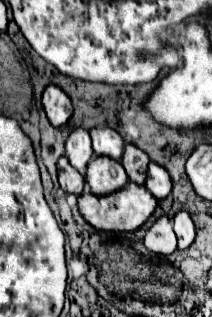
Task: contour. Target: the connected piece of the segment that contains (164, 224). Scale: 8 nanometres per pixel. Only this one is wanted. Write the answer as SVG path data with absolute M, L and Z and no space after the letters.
M162 214L146 232L144 244L150 252L168 256L176 250L176 234L172 230L172 222L166 214Z

